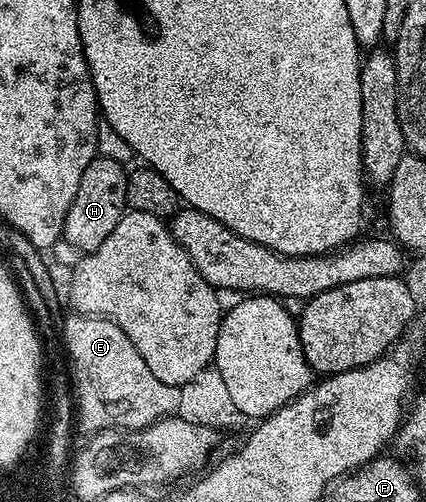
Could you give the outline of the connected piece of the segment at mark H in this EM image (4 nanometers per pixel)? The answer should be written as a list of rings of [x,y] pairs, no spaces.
[[[96,156],[88,168],[84,168],[84,176],[80,176],[80,188],[76,188],[76,197],[72,199],[72,208],[68,208],[68,216],[64,220],[62,238],[80,252],[89,252],[100,248],[104,240],[108,240],[108,232],[120,224],[122,215],[126,213],[126,176],[128,170],[123,163],[113,158]]]

